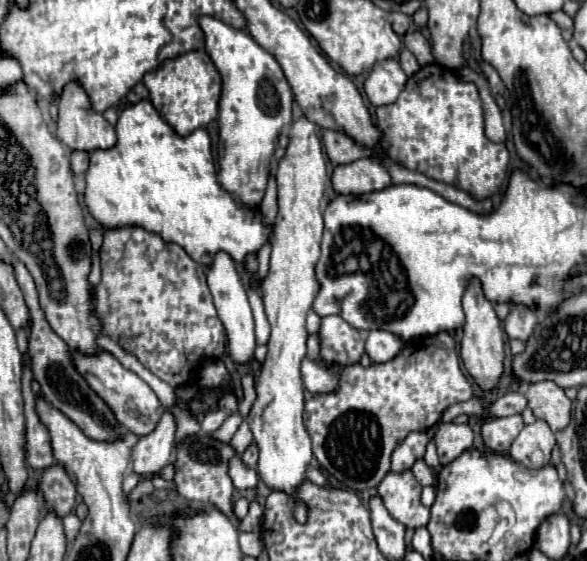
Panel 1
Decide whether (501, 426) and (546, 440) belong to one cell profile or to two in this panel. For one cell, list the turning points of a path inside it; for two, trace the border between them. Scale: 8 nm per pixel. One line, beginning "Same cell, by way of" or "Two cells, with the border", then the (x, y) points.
Two cells, with the border (508, 454), (509, 448), (512, 446), (514, 439), (516, 439), (516, 437), (520, 434), (520, 431), (522, 431), (525, 425)

